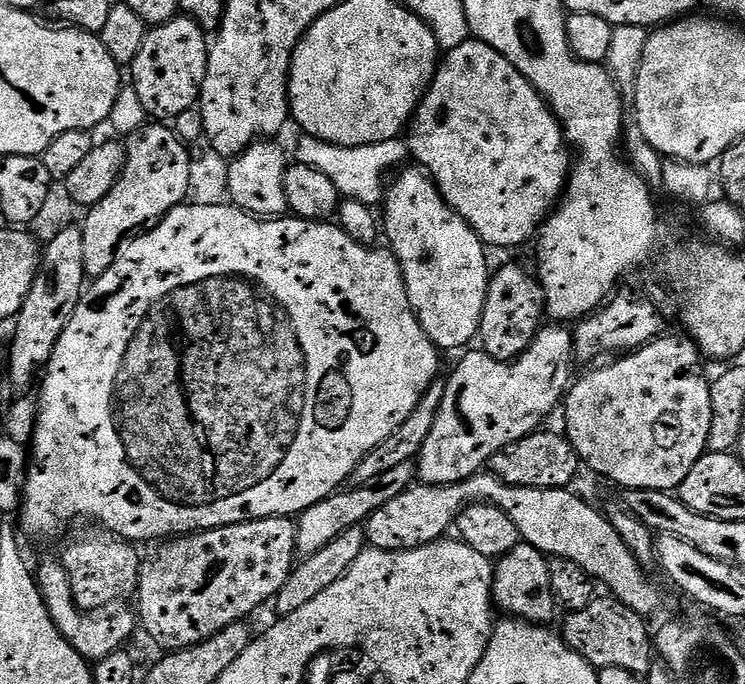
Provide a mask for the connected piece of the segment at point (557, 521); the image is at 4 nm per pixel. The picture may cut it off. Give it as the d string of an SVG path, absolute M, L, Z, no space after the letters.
M477 474L469 480L442 486L417 483L398 494L398 498L390 498L386 506L368 517L366 540L371 547L387 552L421 548L441 539L447 533L444 531L460 519L464 509L487 502L510 514L523 543L534 546L549 558L569 560L582 566L593 581L600 583L601 580L615 599L630 606L639 616L652 618L664 604L659 586L648 581L649 573L637 562L605 513L600 508L591 508L574 493L566 488L515 488L491 474Z

